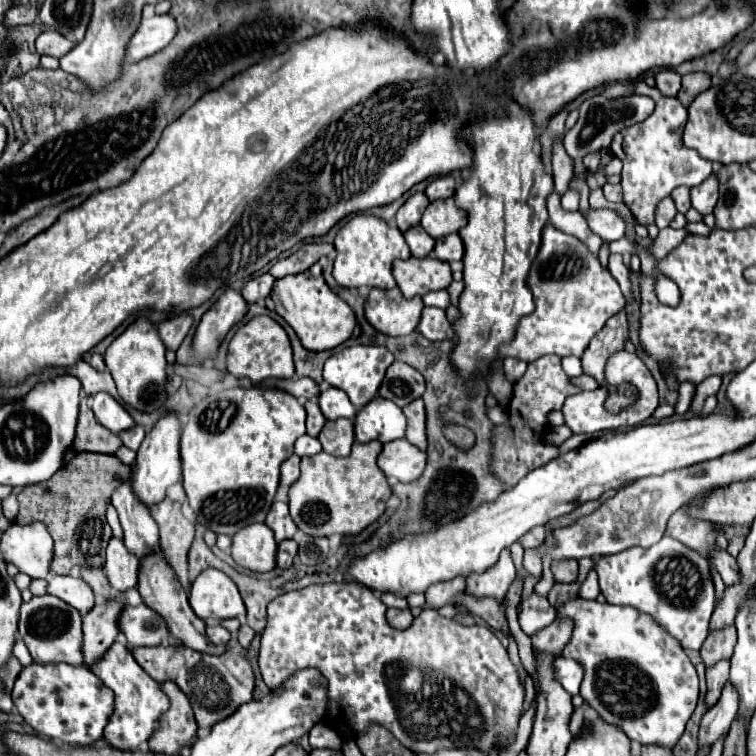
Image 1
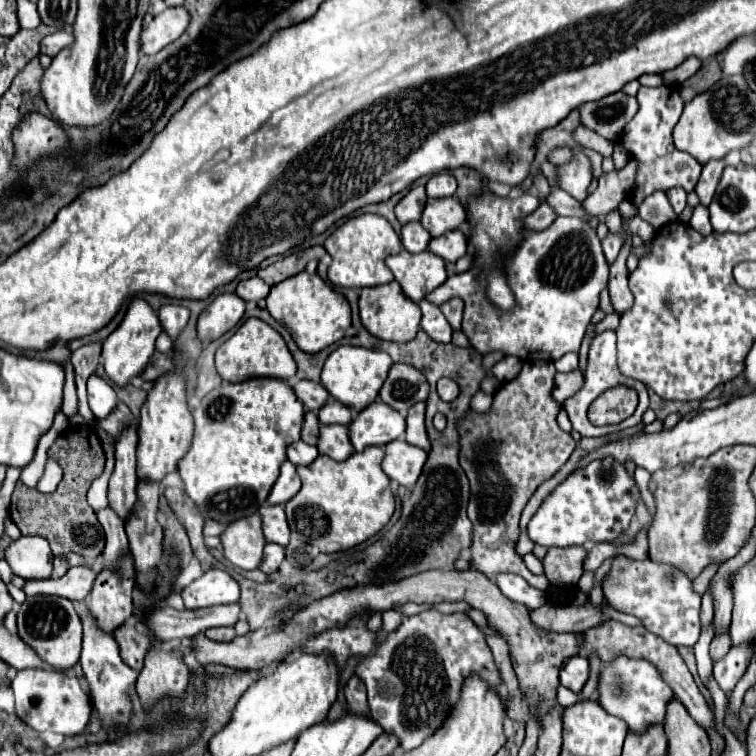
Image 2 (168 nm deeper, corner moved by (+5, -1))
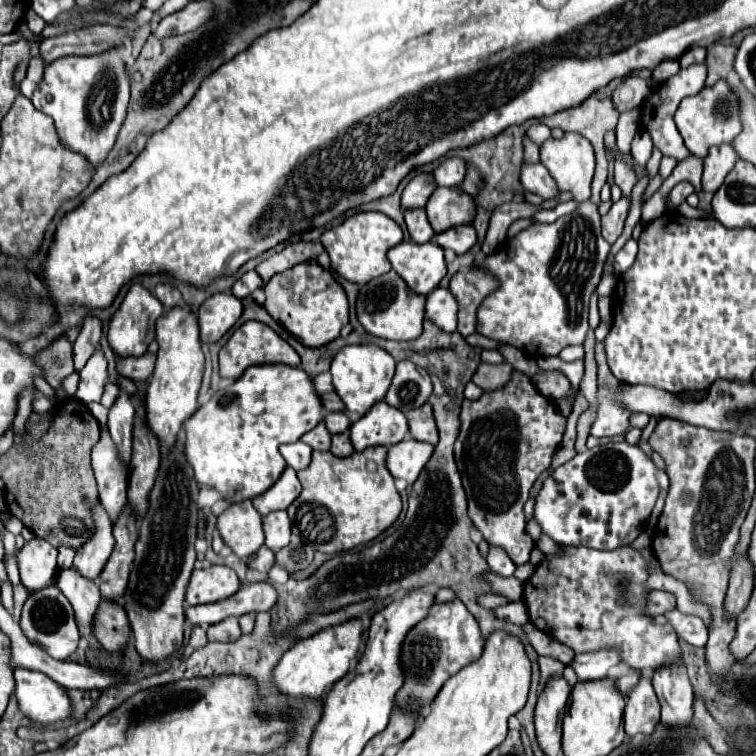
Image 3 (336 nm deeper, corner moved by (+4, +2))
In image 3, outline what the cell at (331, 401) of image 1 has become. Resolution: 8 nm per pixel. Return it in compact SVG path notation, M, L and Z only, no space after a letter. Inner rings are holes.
M331 412L331 414L327 414L325 416L325 424L327 424L327 430L331 434L345 432L351 426L351 422L349 422L349 418L347 418L345 412Z

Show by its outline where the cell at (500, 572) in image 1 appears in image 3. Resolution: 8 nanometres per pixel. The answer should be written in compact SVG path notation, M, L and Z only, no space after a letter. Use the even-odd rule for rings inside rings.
M513 370L505 386L485 392L479 400L463 400L459 418L461 432L455 442L455 460L467 492L469 518L489 546L503 548L515 566L523 566L535 548L525 532L523 504L537 476L551 466L565 430L565 418L549 398L537 392L533 380L519 370Z

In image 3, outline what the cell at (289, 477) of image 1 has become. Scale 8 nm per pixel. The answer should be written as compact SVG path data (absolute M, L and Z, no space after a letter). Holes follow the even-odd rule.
M287 466L281 478L273 484L273 488L257 496L253 504L261 516L267 516L269 512L275 512L275 510L287 510L287 506L297 498L299 492L301 492L301 482L297 478L297 472L291 466Z

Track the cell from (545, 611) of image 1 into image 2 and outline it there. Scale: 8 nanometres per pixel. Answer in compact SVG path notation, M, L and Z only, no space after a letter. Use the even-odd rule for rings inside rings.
M496 575L496 585L500 587L500 591L510 597L512 601L520 601L524 603L530 611L534 611L536 607L544 605L546 599L544 599L544 593L530 587L520 575Z

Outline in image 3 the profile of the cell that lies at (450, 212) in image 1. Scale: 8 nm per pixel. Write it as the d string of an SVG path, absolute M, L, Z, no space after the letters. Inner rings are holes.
M437 188L427 202L427 218L435 232L471 224L475 218L473 198L457 188Z

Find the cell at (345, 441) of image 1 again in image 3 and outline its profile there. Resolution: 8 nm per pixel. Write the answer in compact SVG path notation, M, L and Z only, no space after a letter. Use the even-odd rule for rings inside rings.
M341 432L341 434L335 434L333 436L333 442L331 442L331 452L339 458L345 458L345 456L351 456L355 452L351 440L349 440L349 434L347 432Z

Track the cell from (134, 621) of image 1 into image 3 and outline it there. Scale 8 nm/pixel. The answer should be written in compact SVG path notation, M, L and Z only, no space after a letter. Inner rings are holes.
M247 582L243 588L233 594L231 598L203 604L203 606L187 606L185 608L185 622L189 626L201 626L201 624L217 624L225 618L239 618L247 612L259 612L269 610L277 600L277 592L267 582Z

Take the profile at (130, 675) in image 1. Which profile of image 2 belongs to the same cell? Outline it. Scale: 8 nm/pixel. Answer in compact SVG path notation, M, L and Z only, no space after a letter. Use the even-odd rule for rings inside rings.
M86 609L80 613L80 619L82 619L82 627L84 627L80 663L82 663L86 679L90 681L90 693L92 693L94 707L100 713L100 721L102 721L102 725L128 723L128 719L132 715L132 703L128 699L128 687L132 687L136 683L138 671L134 671L128 665L124 665L124 661L120 659L118 645L116 645L114 637L104 635L100 631L100 627L96 627L96 623L92 623L92 619L88 619Z

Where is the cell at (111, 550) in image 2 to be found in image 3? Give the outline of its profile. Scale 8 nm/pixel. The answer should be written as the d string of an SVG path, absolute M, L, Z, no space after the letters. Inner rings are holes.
M97 402L89 404L87 408L101 426L101 440L95 444L91 454L93 472L99 486L99 500L109 514L111 524L115 524L127 504L127 470L117 464L117 448L107 432L107 410Z

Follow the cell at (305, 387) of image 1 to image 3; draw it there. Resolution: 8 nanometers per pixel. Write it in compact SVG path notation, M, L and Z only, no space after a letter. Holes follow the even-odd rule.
M327 392L327 394L321 394L321 402L323 402L323 408L329 410L329 412L337 412L337 410L345 410L341 398L335 394L335 392Z

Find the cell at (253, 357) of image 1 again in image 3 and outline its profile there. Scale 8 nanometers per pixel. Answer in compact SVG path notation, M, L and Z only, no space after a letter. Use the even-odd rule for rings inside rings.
M245 322L241 324L227 344L219 352L219 374L225 378L239 378L247 366L255 364L289 364L289 366L299 366L299 356L297 352L277 334L273 332L267 324L263 322Z

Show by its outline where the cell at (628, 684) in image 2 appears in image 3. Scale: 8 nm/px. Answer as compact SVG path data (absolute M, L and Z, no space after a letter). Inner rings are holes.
M629 670L629 672L623 674L621 678L617 678L615 686L617 686L617 690L619 690L623 696L627 696L627 694L639 684L639 680L641 680L641 672L637 672L637 670Z

